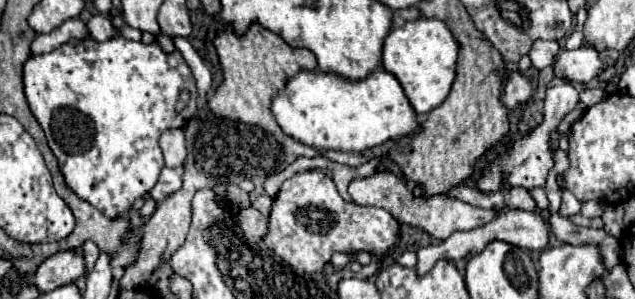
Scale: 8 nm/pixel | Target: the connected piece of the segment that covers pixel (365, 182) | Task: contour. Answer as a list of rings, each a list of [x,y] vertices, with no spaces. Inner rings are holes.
[[[389,170],[377,172],[377,174],[367,176],[367,178],[351,180],[349,192],[351,192],[351,198],[353,198],[355,204],[381,206],[381,208],[389,210],[399,224],[417,226],[417,228],[425,230],[428,235],[436,240],[447,240],[451,236],[451,232],[477,228],[477,226],[483,226],[483,224],[487,224],[487,222],[491,222],[493,218],[499,216],[499,210],[495,210],[495,208],[493,210],[483,210],[483,208],[465,204],[459,199],[445,195],[432,197],[420,195],[416,197],[407,190],[405,182],[399,176],[395,176],[393,172],[389,172]]]

